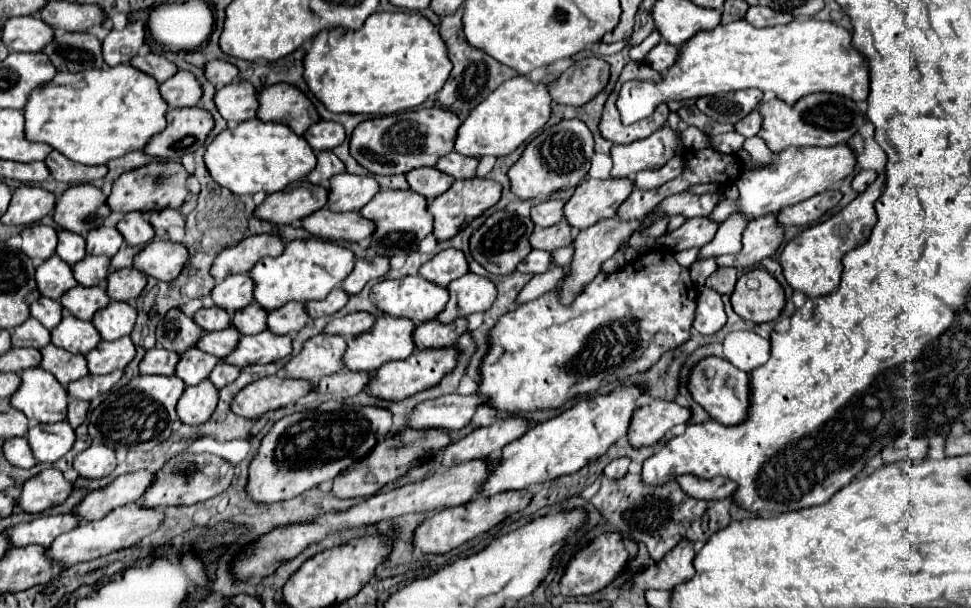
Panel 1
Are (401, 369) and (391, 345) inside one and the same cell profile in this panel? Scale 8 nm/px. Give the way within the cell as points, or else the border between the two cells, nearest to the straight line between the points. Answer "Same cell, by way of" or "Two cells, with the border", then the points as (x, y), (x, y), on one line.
Two cells, with the border (374, 373), (376, 370), (379, 370), (384, 364), (387, 364), (388, 362), (393, 362), (396, 360), (405, 360), (406, 358), (409, 358), (417, 349)

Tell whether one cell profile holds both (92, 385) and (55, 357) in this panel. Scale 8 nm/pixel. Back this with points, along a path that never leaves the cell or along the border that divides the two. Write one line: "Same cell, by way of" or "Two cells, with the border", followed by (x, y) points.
Two cells, with the border (67, 387), (68, 384), (70, 384), (70, 382), (74, 382), (74, 380), (79, 380), (80, 378), (84, 378), (84, 376), (87, 376), (89, 373)

